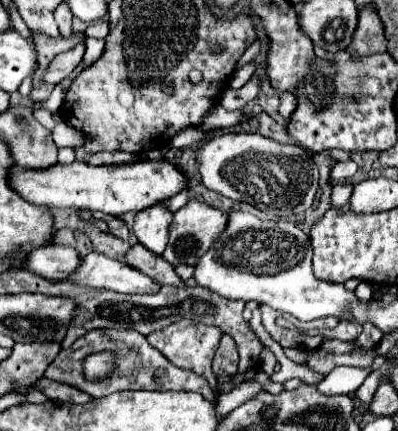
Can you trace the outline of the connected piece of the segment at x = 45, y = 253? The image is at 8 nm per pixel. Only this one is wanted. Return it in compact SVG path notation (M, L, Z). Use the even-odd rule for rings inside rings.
M45 246L39 250L33 250L27 260L27 268L43 278L49 280L65 280L77 266L81 264L81 256L75 248L65 248L65 246Z

